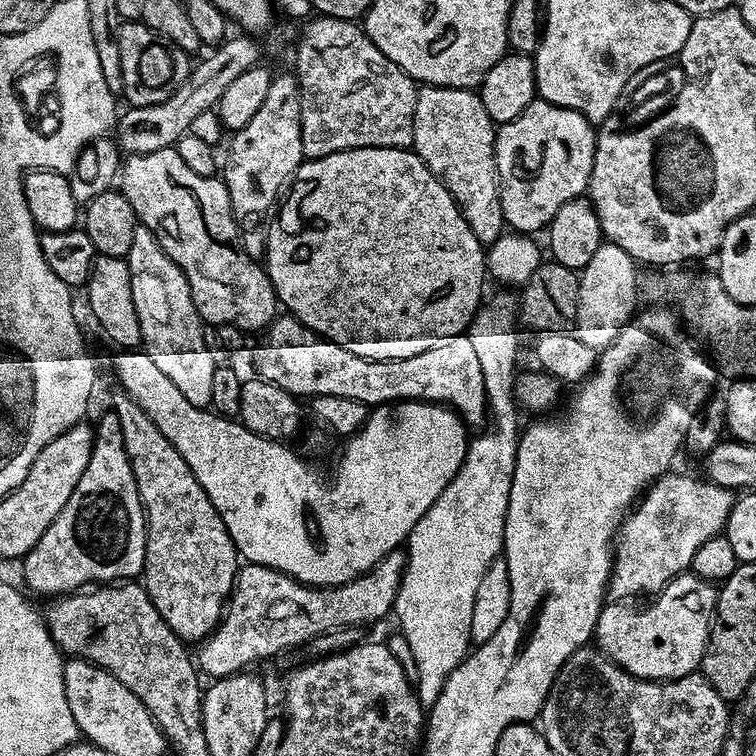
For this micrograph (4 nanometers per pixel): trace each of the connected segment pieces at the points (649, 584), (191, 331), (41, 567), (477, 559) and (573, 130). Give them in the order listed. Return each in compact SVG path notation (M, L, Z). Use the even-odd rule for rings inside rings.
M676 470L649 484L638 503L629 511L620 524L614 541L614 561L612 575L606 589L609 599L622 602L640 594L658 594L674 577L687 573L692 566L694 553L702 542L721 535L724 523L732 509L734 492L731 488L719 488L707 479L695 480L692 476L679 476Z
M141 224L136 227L126 259L130 266L134 306L142 328L143 351L196 408L209 407L211 379L218 362L208 348L204 334L206 325L194 306L184 272L162 250L152 231Z
M107 414L94 424L94 439L90 462L86 462L86 470L82 478L78 478L78 486L74 486L74 494L70 494L70 502L62 506L58 518L50 522L46 534L38 538L38 546L24 555L24 580L28 583L29 593L37 592L47 598L67 596L77 590L89 586L104 586L109 582L128 582L139 577L144 571L144 551L147 538L145 536L145 506L140 500L138 486L135 485L134 470L129 445L122 434L122 426L118 426L115 414Z
M515 295L496 296L488 305L487 304L488 301L483 306L477 308L475 318L472 319L471 324L469 324L466 329L466 335L470 338L470 343L474 346L474 351L478 357L478 363L482 369L482 384L486 386L490 423L483 429L485 432L482 433L481 436L473 435L471 437L468 453L462 462L462 466L458 470L458 474L454 474L450 486L446 486L446 490L442 490L442 494L438 494L438 502L434 502L434 506L430 506L430 510L426 514L422 514L422 518L414 526L412 533L409 534L406 541L404 574L401 578L400 585L398 586L398 598L396 599L396 606L394 609L394 617L396 616L397 622L400 623L400 632L404 635L405 642L408 643L408 652L412 655L413 666L416 667L416 676L414 672L414 687L416 694L420 698L421 705L424 706L430 706L436 701L438 696L442 694L442 686L446 686L446 678L464 660L465 656L468 655L470 649L473 647L472 635L470 634L470 621L474 619L474 598L478 598L478 586L482 586L482 576L486 574L486 570L490 570L490 566L501 555L504 546L506 510L508 509L508 503L510 502L510 486L512 485L512 479L514 478L516 446L522 431L522 423L520 424L521 413L518 411L516 402L516 377L518 375L516 359L520 356L520 336L516 333L516 324L518 325L518 300Z
M539 98L526 106L518 118L499 125L496 129L496 173L500 179L500 201L505 225L516 234L536 234L539 228L540 231L547 229L561 206L587 193L597 143L597 129L586 117Z

